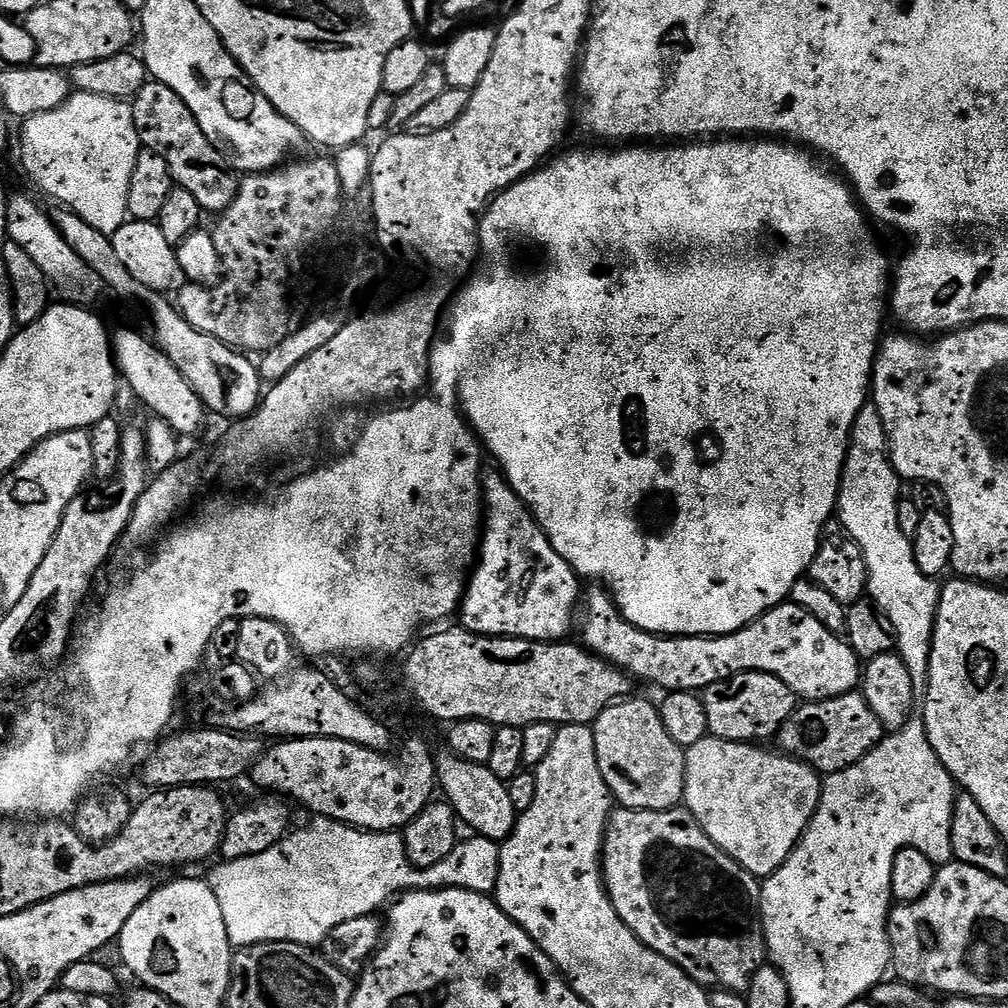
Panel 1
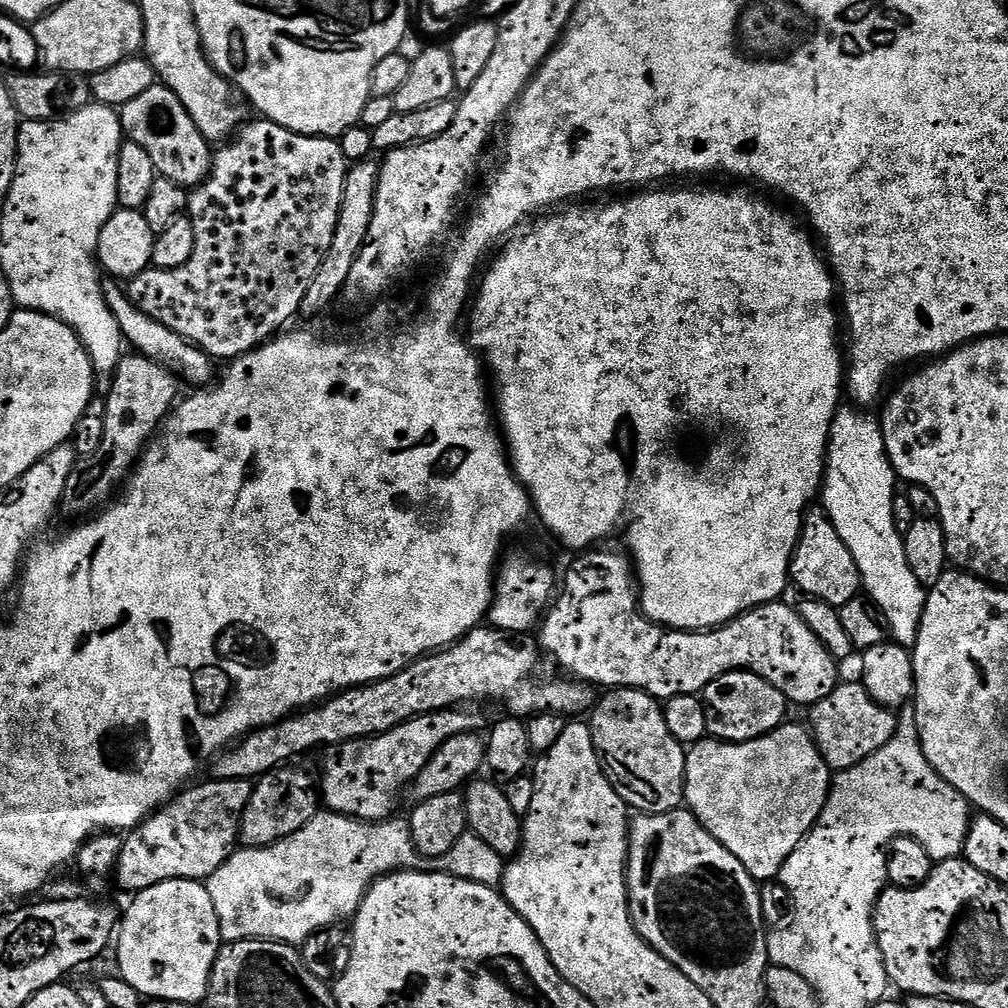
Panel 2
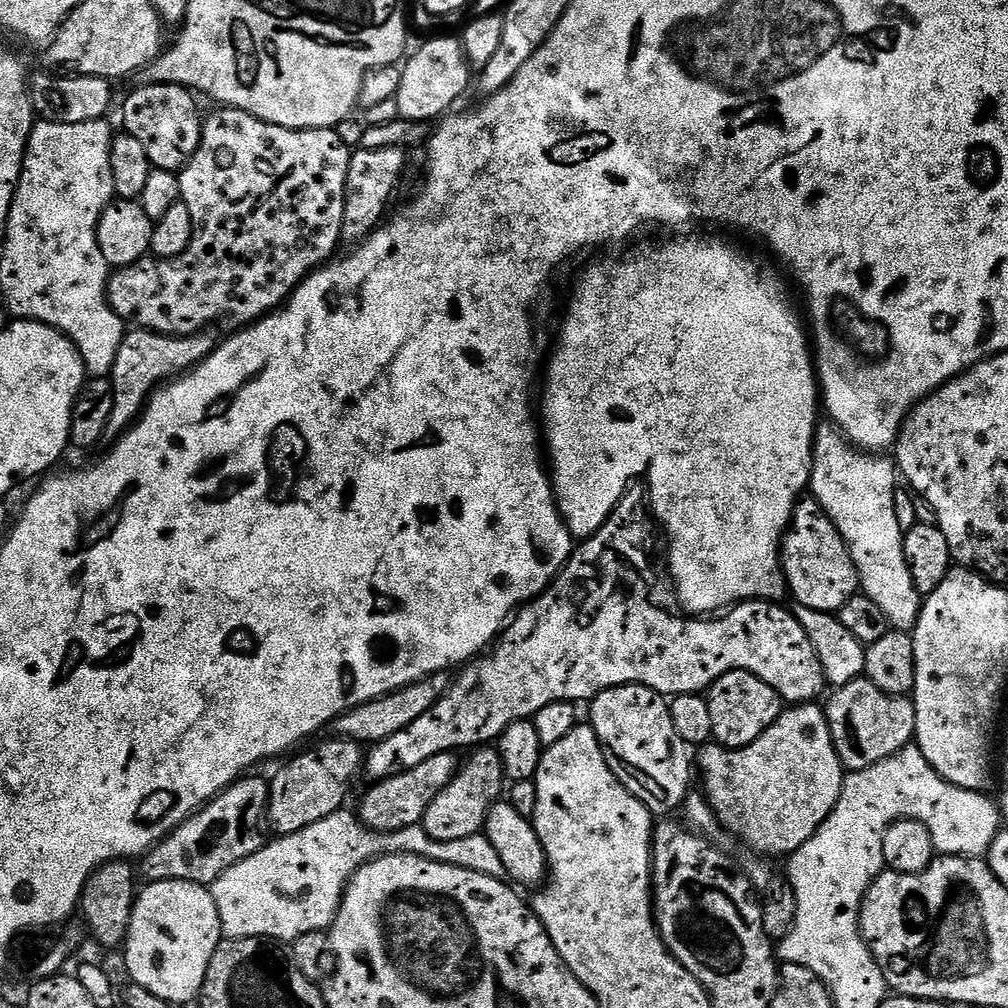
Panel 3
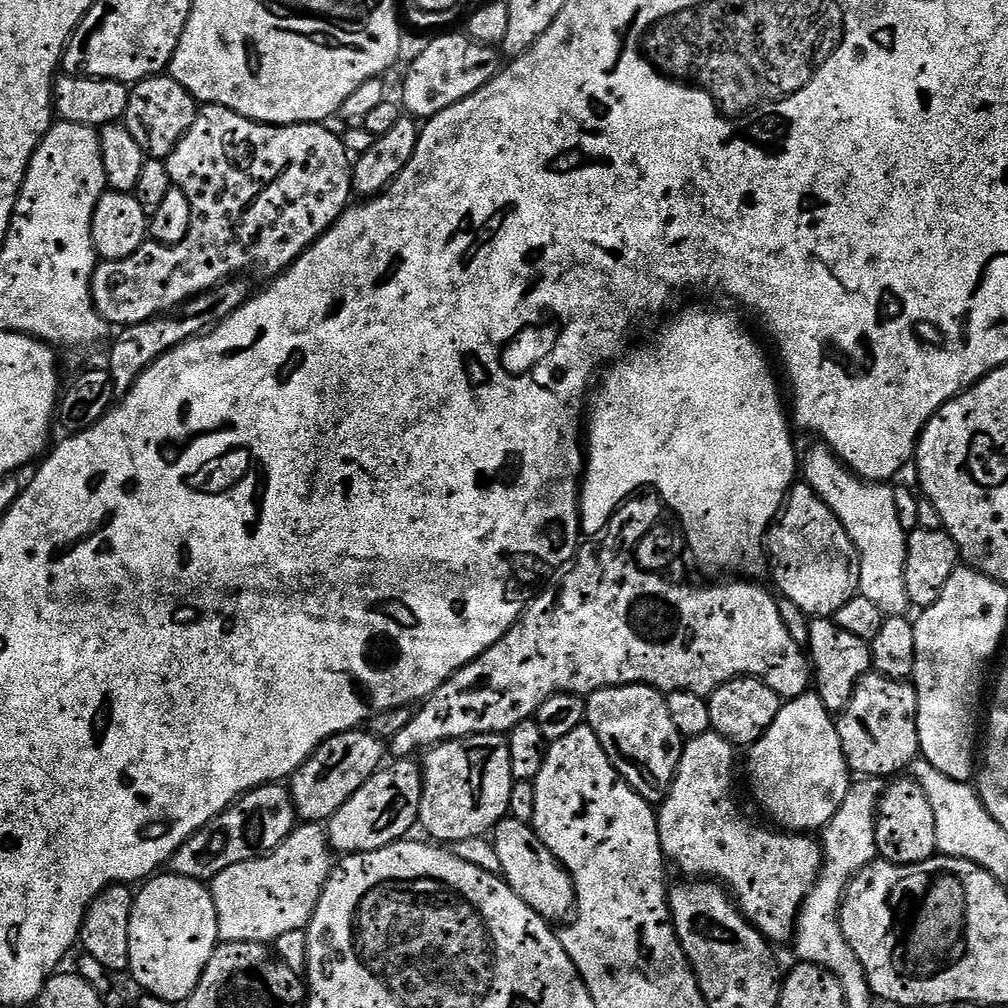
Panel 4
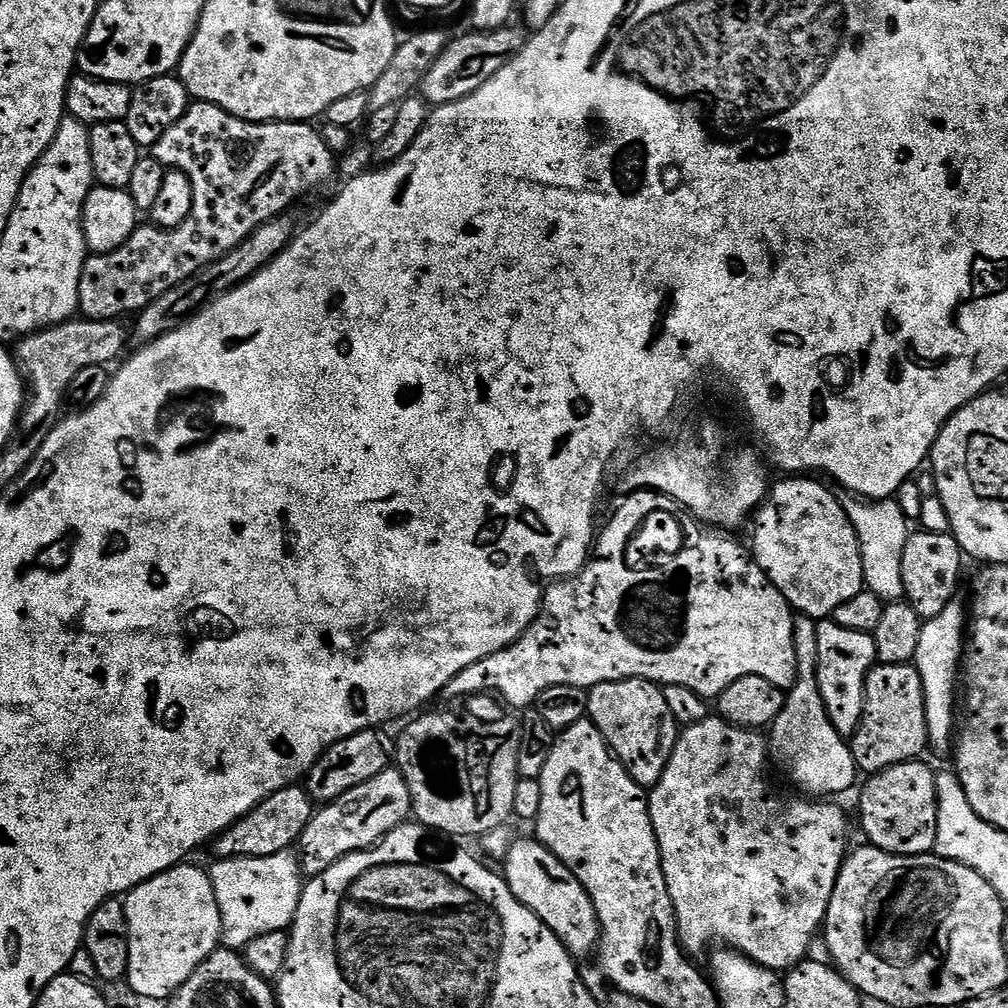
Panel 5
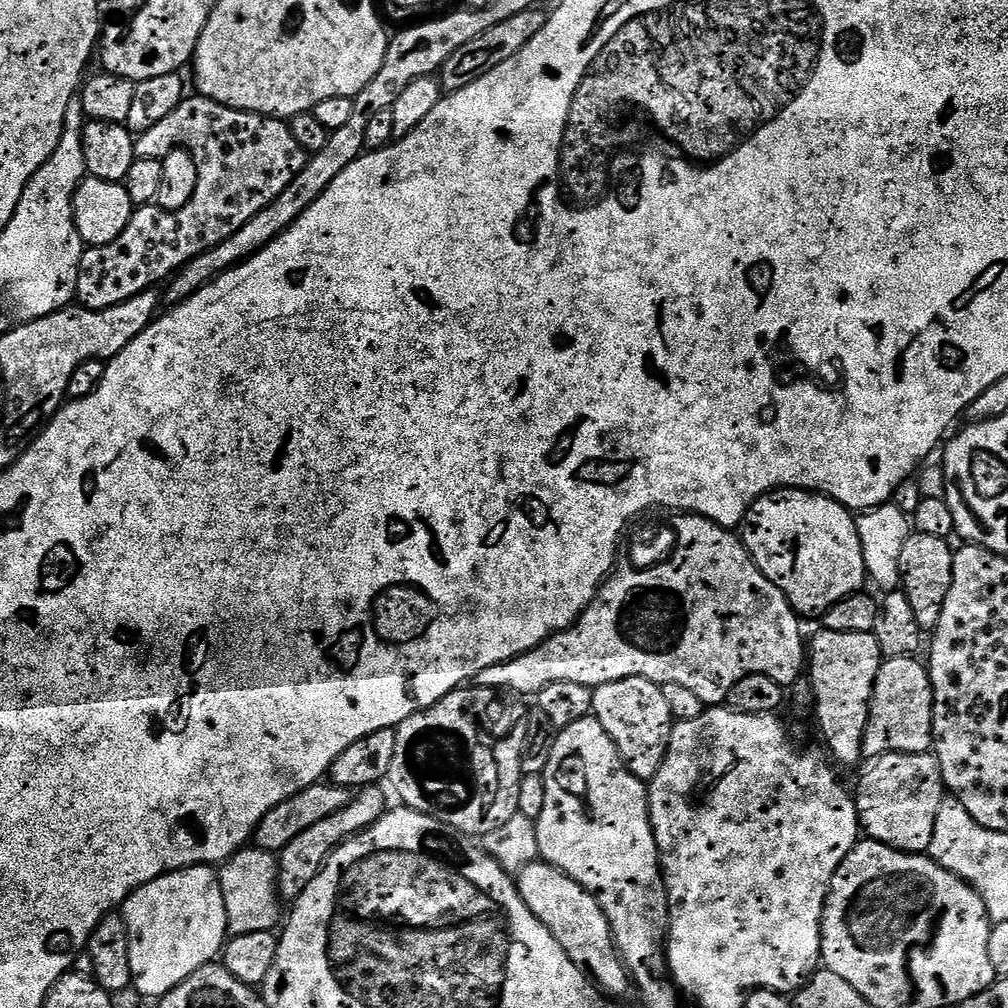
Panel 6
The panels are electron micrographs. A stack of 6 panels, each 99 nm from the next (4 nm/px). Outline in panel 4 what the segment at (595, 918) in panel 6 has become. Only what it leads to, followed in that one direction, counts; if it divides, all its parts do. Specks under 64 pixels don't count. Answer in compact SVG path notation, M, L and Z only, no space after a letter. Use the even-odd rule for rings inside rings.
M505 818L496 825L490 839L502 862L500 876L514 894L530 906L545 922L564 922L576 911L576 891L572 875L560 865L554 853L538 838L535 828L526 822Z

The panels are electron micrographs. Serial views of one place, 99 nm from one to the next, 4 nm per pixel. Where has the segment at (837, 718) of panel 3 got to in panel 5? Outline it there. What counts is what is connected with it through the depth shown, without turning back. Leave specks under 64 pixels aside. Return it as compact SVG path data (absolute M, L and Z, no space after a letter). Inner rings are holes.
M877 663L864 687L864 713L858 730L850 737L857 769L875 774L895 764L923 757L929 747L927 712L922 678L912 664Z

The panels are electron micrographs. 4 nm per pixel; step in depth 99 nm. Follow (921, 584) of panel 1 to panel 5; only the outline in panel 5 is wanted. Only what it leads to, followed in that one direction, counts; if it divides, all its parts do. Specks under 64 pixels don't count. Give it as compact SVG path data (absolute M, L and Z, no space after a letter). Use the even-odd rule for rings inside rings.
M844 494L840 496L840 504L846 510L858 534L867 591L874 593L879 600L885 602L903 601L902 550L906 550L906 542L910 535L910 522L892 498L865 502L855 495Z

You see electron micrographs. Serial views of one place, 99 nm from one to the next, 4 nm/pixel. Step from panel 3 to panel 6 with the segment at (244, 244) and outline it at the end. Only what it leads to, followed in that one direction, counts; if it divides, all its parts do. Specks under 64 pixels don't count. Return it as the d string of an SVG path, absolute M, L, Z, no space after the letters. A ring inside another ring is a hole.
M199 94L189 95L180 103L178 110L174 110L174 114L150 126L150 130L139 133L135 142L137 157L163 158L175 148L188 151L198 166L198 190L194 190L194 198L190 198L190 202L186 202L186 206L177 212L167 212L155 204L137 207L126 230L122 230L114 242L97 248L85 247L78 266L76 287L76 300L82 308L106 310L142 294L147 288L163 285L191 260L226 242L230 234L238 234L238 230L242 230L242 226L246 226L246 222L250 222L258 210L266 210L266 206L270 206L270 202L274 202L278 194L282 194L282 190L294 182L296 175L308 165L310 159L309 153L305 152L298 138L294 138L291 127L283 119L243 112Z

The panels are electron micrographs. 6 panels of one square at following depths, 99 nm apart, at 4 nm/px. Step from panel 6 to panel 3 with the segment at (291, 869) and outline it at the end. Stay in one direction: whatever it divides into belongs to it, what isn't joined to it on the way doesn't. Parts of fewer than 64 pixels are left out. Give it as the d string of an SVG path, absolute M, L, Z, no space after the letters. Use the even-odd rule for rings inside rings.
M439 752L434 754L434 758L426 758L426 762L418 762L418 766L408 768L405 772L375 781L358 807L360 821L371 832L393 832L421 823L430 802L434 802L434 798L442 794L442 790L446 790L446 786L450 786L455 778L458 771L456 758L456 752Z

